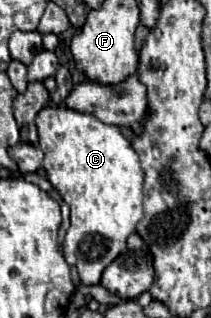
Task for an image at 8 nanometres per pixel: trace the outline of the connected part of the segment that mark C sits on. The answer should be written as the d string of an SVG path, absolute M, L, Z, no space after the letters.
M51 105L37 113L35 123L39 129L39 147L45 153L43 169L47 179L71 209L71 225L63 241L63 257L79 271L83 285L95 285L99 283L103 269L123 251L127 237L135 233L135 225L143 219L143 169L139 157L129 147L129 141L119 127L105 125L95 115Z

